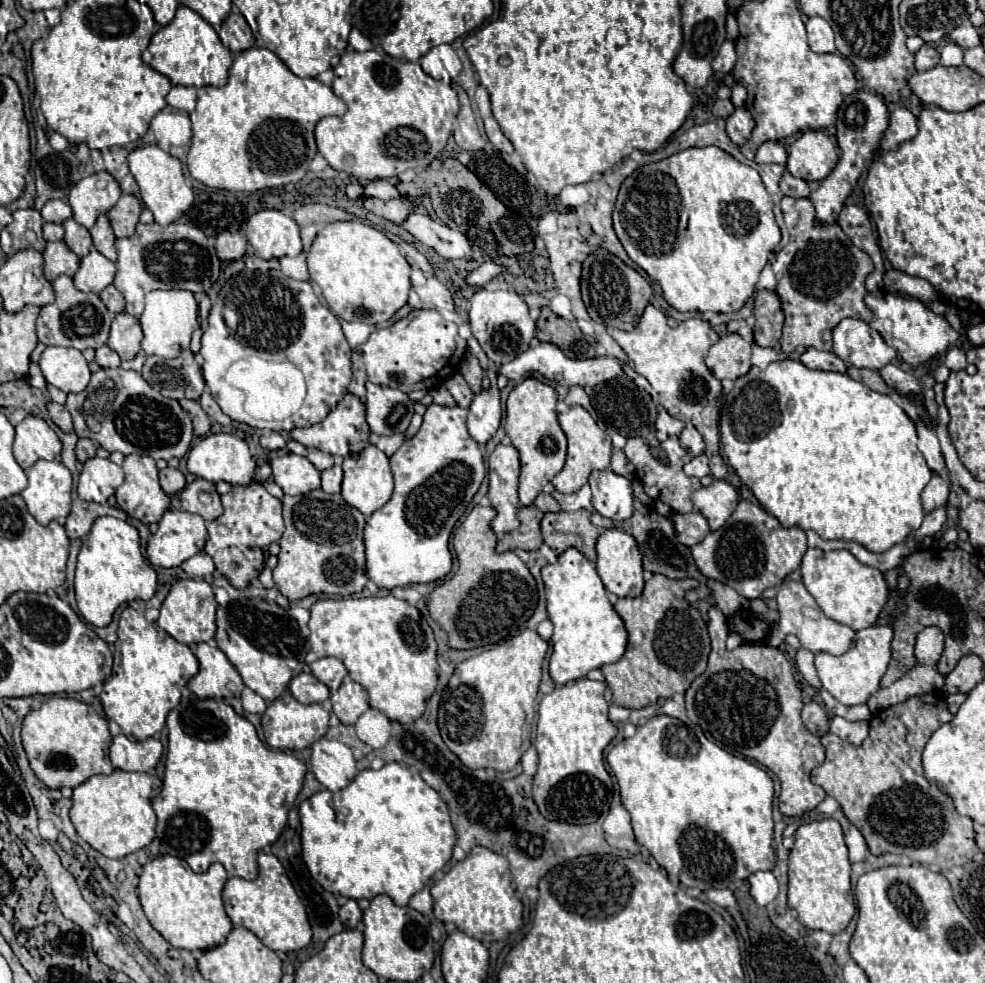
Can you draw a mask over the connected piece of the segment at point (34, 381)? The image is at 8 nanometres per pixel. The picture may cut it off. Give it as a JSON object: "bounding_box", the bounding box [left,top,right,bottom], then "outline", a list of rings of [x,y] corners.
{"bounding_box":[27,363,47,391],"outline":[[[31,363],[29,373],[27,373],[27,383],[29,383],[31,387],[41,389],[41,391],[45,391],[45,389],[47,389],[45,377],[43,377],[43,373],[41,373],[41,369],[39,369],[39,365],[37,365],[37,363]]]}

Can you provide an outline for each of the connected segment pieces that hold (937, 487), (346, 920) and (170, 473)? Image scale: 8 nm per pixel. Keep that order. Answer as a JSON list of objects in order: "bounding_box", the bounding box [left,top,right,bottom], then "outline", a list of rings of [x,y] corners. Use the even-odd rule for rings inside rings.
[{"bounding_box":[921,475,949,513],"outline":[[[933,475],[931,481],[927,483],[927,487],[921,493],[921,501],[923,501],[923,511],[931,513],[933,509],[939,509],[947,503],[949,497],[949,485],[947,481],[943,481],[939,475]]]},{"bounding_box":[339,899,361,929],"outline":[[[349,899],[343,907],[341,907],[341,911],[339,911],[339,917],[341,917],[341,921],[343,921],[343,925],[347,927],[347,929],[353,929],[353,927],[357,927],[357,923],[361,921],[361,909],[359,909],[359,905],[357,905],[357,901],[355,899]]]},{"bounding_box":[159,467,185,495],"outline":[[[171,467],[159,471],[159,481],[161,481],[161,489],[167,495],[175,495],[175,493],[179,493],[185,487],[183,473],[179,469],[171,469]]]}]

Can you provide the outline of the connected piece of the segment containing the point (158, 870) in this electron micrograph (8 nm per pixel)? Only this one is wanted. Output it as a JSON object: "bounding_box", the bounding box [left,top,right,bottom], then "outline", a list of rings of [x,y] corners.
{"bounding_box":[137,855,233,951],"outline":[[[161,855],[143,867],[137,895],[149,923],[177,949],[197,951],[223,945],[233,925],[223,909],[221,891],[227,883],[227,871],[221,863],[213,863],[207,873],[195,873],[181,859]]]}

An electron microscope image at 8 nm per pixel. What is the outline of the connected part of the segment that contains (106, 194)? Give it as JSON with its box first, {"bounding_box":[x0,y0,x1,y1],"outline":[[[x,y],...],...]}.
{"bounding_box":[69,171,121,229],"outline":[[[99,171],[81,179],[69,193],[69,205],[73,209],[73,219],[91,229],[99,215],[105,215],[121,197],[119,181],[107,173]]]}

